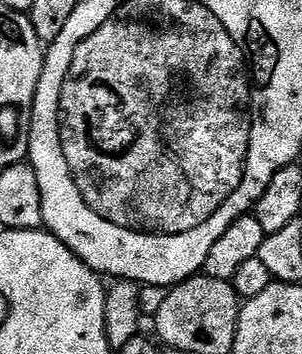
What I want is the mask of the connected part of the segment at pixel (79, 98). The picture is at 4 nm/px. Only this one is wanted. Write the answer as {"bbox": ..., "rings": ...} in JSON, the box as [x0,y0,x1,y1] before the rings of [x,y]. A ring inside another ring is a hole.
{"bbox":[60,19,250,235],"rings":[[[115,19],[100,27],[80,47],[76,47],[76,55],[72,59],[72,67],[68,67],[68,79],[64,79],[64,91],[60,95],[60,120],[62,123],[62,146],[64,155],[70,164],[70,172],[74,174],[74,182],[84,195],[84,203],[96,211],[108,223],[116,223],[116,227],[125,229],[137,229],[140,233],[157,235],[160,233],[183,233],[192,231],[192,227],[200,227],[204,219],[208,219],[236,191],[236,187],[242,182],[242,170],[248,164],[248,154],[250,151],[250,129],[228,129],[224,119],[210,117],[206,113],[196,113],[196,89],[194,89],[194,79],[180,69],[168,69],[166,75],[156,77],[156,35],[157,28],[148,27],[138,19]]]}

